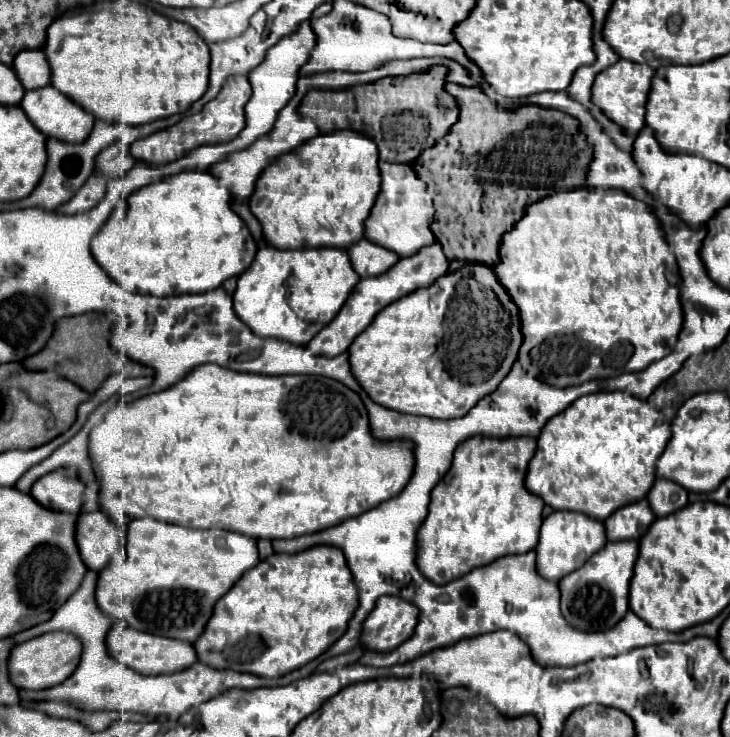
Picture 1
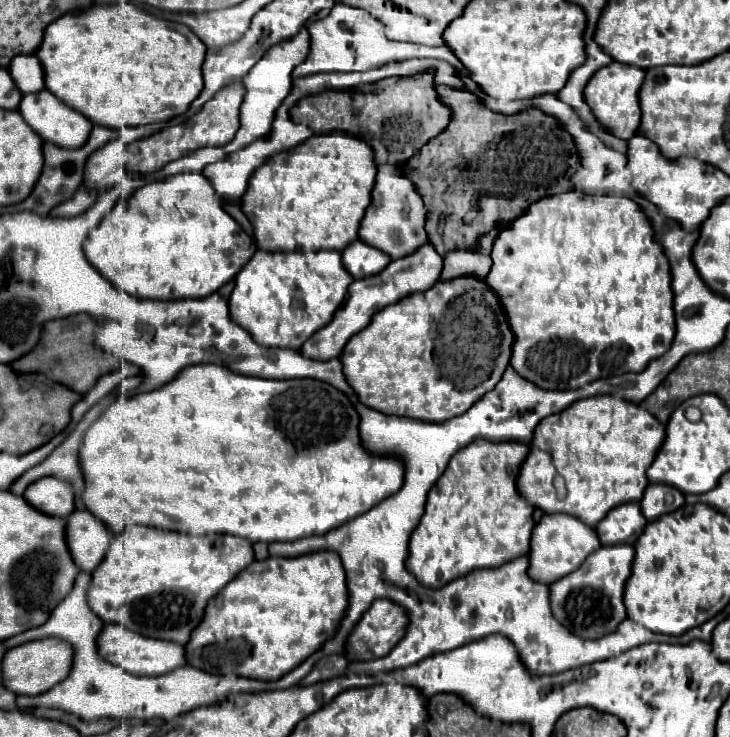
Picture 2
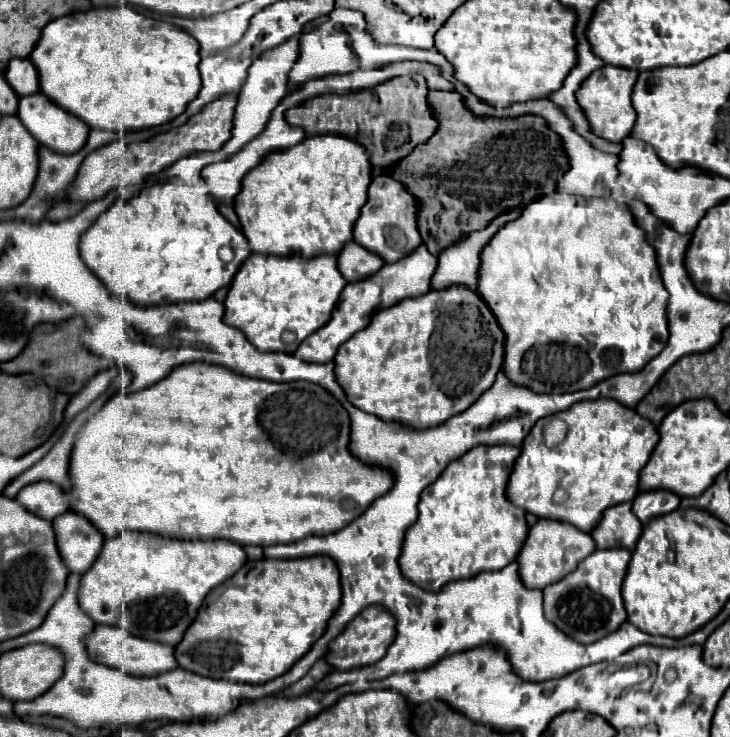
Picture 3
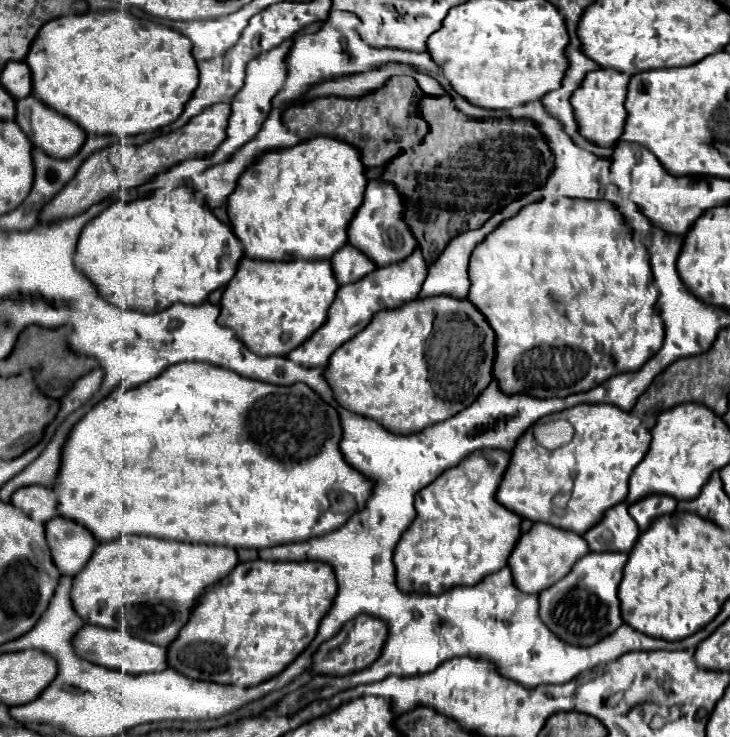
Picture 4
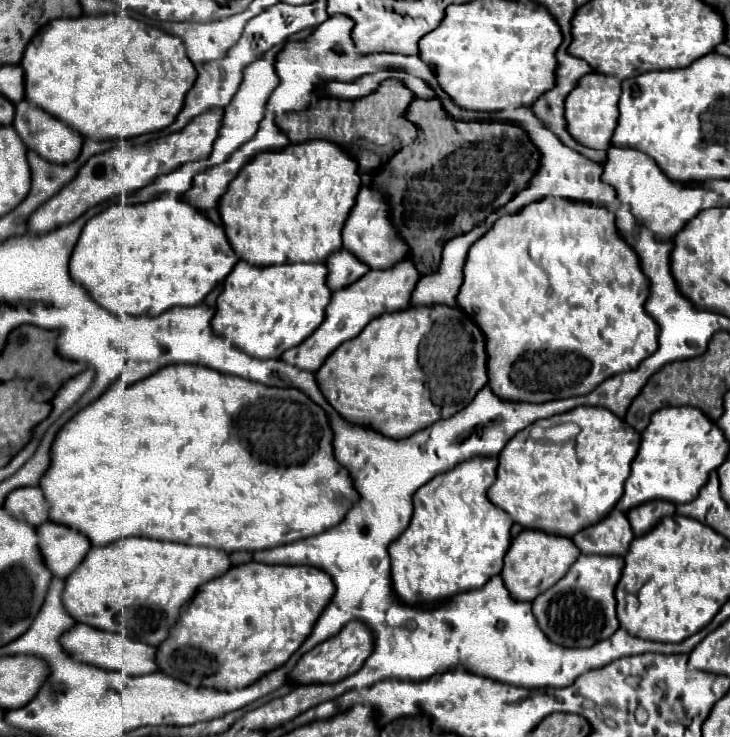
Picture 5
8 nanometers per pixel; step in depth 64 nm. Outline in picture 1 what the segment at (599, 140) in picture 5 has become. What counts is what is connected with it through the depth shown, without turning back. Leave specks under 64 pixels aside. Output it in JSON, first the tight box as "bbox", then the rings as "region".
{"bbox":[592,60,654,136],"region":[[[618,60],[616,64],[600,72],[594,80],[592,102],[604,112],[606,118],[618,124],[626,136],[636,136],[644,126],[644,104],[646,104],[646,94],[650,88],[652,72],[654,70],[650,66],[634,64],[628,60]]]}

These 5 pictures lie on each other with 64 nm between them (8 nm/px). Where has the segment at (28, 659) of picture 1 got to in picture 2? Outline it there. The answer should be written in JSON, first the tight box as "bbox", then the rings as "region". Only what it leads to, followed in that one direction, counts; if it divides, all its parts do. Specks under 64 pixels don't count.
{"bbox":[2,640,72,696],"region":[[[34,640],[22,646],[16,646],[4,654],[2,660],[2,684],[12,690],[16,696],[36,696],[56,686],[64,676],[68,676],[72,664],[72,648],[62,640]]]}

